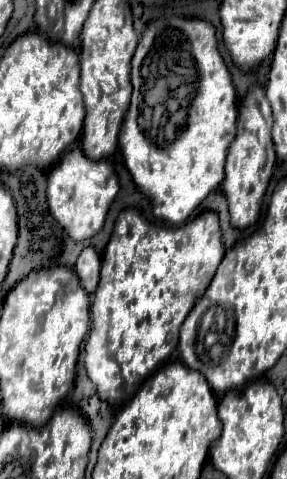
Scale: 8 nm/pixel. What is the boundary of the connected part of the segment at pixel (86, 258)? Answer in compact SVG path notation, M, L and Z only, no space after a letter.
M92 246L84 248L78 256L74 270L80 278L82 288L92 294L98 288L98 280L100 280L100 254Z

